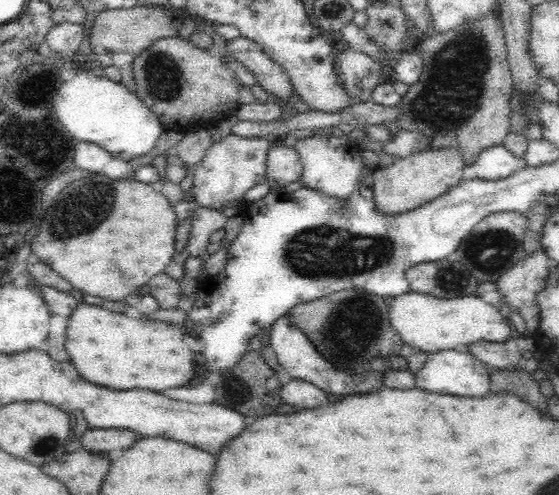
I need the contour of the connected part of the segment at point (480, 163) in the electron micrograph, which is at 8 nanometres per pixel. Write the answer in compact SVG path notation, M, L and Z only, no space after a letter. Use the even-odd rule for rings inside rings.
M501 145L484 148L472 162L475 176L481 180L497 180L511 176L522 167L521 160Z

